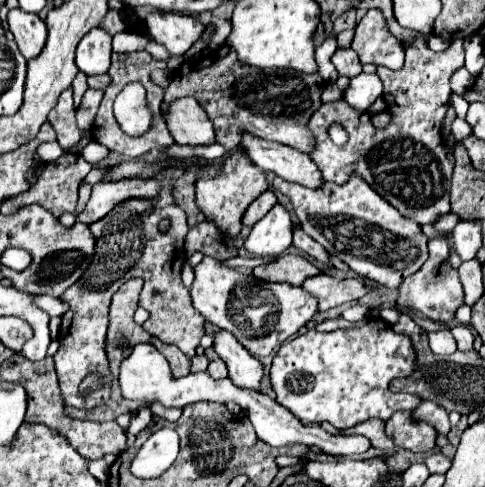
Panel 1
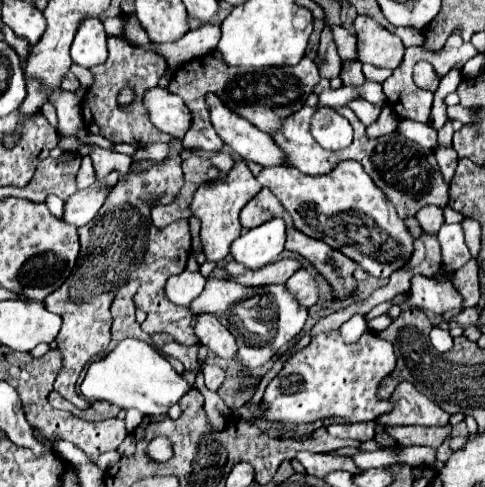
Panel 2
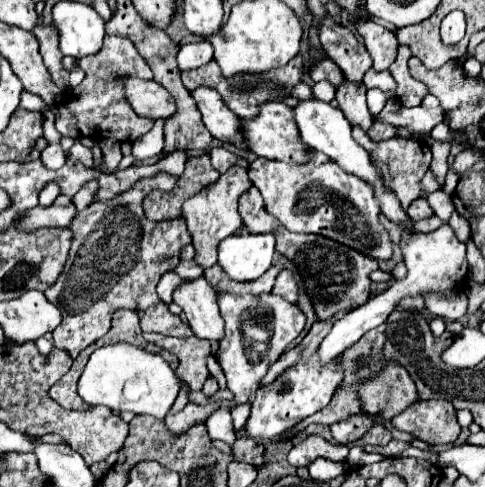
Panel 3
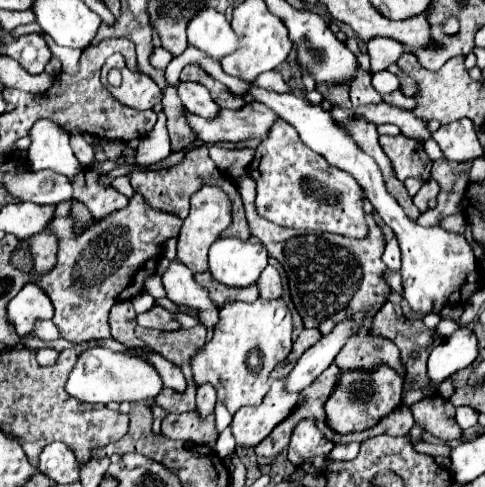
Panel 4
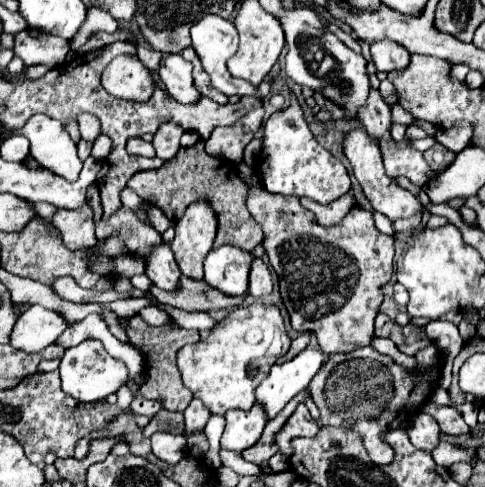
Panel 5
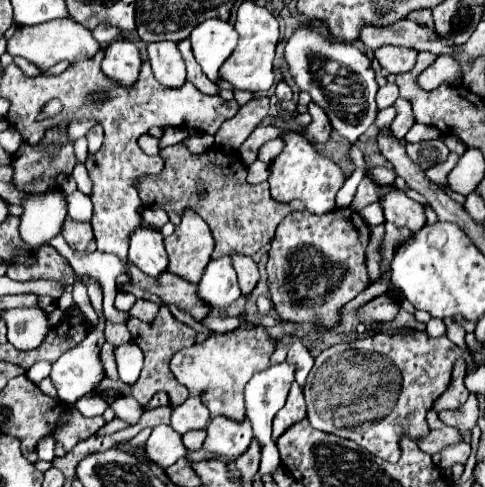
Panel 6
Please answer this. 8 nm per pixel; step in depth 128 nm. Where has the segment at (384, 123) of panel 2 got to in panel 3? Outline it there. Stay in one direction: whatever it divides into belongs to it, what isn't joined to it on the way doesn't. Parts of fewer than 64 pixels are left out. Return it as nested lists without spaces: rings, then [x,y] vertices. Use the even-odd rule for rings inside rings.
[[[374,124],[374,128],[370,128],[368,130],[368,136],[372,138],[372,140],[388,140],[388,138],[392,138],[392,136],[396,136],[398,134],[398,130],[394,128],[394,126],[390,126],[390,124]]]

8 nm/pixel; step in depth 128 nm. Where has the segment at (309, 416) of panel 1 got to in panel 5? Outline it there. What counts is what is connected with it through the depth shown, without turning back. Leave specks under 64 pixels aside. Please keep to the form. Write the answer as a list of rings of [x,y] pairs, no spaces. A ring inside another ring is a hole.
[[[254,404],[246,412],[228,410],[224,418],[226,418],[226,428],[224,428],[220,446],[232,452],[244,452],[246,448],[254,446],[268,422],[264,416],[264,410],[258,404]]]

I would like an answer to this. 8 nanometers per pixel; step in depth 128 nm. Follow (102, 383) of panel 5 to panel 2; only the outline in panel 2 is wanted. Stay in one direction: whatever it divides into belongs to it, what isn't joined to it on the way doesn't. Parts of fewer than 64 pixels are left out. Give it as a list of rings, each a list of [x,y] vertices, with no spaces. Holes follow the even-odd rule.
[[[134,338],[122,340],[104,358],[94,360],[86,370],[84,382],[80,384],[80,392],[86,400],[106,400],[124,410],[136,408],[146,416],[164,416],[168,408],[174,406],[188,390],[190,386],[186,380],[152,344]]]

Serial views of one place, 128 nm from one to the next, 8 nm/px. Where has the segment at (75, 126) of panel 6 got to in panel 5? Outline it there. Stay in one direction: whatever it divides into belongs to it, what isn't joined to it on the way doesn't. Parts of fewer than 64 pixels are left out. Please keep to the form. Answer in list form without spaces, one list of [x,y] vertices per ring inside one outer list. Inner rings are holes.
[[[80,114],[78,126],[80,126],[80,134],[84,140],[92,142],[100,134],[100,120],[96,120],[96,116],[92,114]]]

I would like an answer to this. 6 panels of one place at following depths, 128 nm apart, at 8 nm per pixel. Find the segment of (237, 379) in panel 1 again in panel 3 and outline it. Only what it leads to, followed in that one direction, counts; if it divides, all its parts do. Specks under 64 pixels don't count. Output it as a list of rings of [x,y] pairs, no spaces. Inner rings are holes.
[[[204,278],[182,282],[172,292],[174,302],[184,310],[192,332],[198,338],[220,340],[224,334],[224,320],[216,304],[216,292]]]

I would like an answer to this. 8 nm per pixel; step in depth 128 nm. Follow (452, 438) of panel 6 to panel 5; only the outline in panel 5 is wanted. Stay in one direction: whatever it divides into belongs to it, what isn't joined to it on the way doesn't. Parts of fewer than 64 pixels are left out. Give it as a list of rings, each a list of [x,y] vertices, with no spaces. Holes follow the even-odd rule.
[[[418,412],[412,426],[408,428],[408,436],[416,448],[424,452],[432,452],[440,442],[440,428],[432,416]]]

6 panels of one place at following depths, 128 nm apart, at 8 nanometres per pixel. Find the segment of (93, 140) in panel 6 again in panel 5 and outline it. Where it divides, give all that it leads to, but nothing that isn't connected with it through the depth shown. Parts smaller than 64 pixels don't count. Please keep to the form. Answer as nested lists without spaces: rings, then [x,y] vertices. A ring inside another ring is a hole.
[[[100,134],[100,136],[94,140],[94,146],[92,146],[92,156],[94,156],[96,160],[102,160],[102,158],[106,158],[106,156],[108,156],[110,148],[112,148],[112,140],[110,140],[108,136]]]

